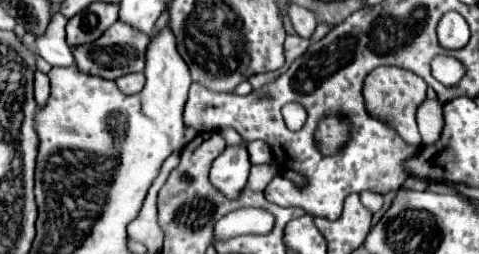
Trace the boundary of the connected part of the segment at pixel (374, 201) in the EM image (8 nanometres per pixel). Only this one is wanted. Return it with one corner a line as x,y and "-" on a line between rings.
360,192
360,198
362,198
362,204
364,204
368,210
372,210
372,212
378,212
378,210
382,208
382,204
384,204
382,196
378,196
378,194
374,194
374,192

